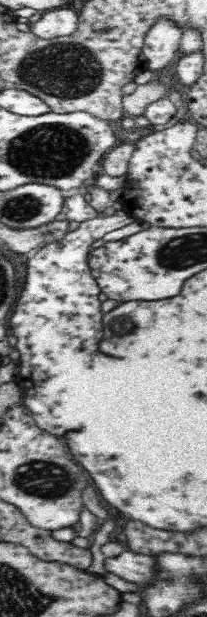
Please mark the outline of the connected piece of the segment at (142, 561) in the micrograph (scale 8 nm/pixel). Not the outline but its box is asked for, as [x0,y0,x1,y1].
[104,550,156,585]

